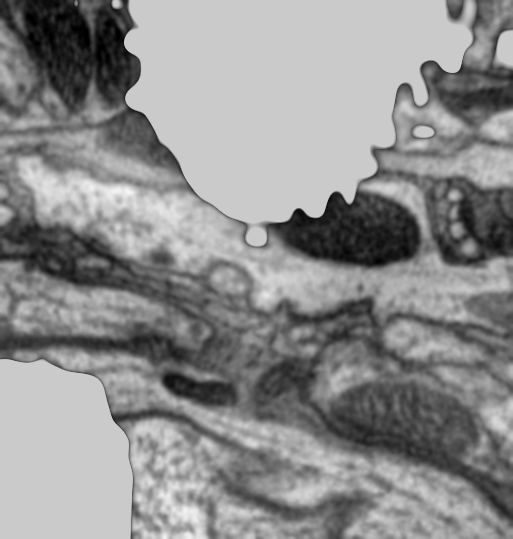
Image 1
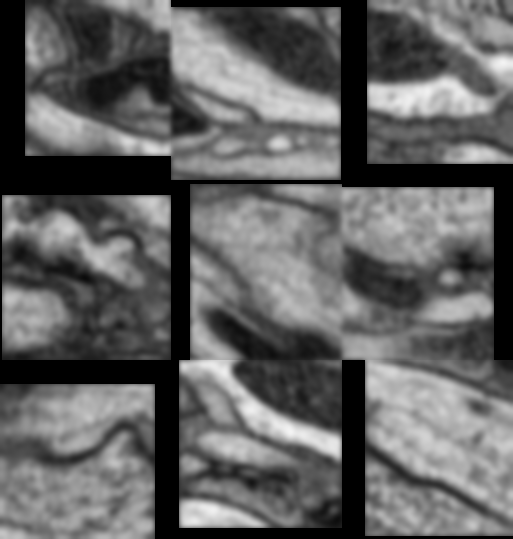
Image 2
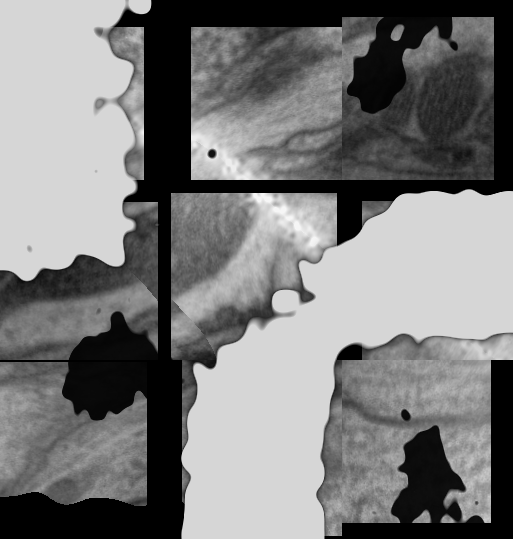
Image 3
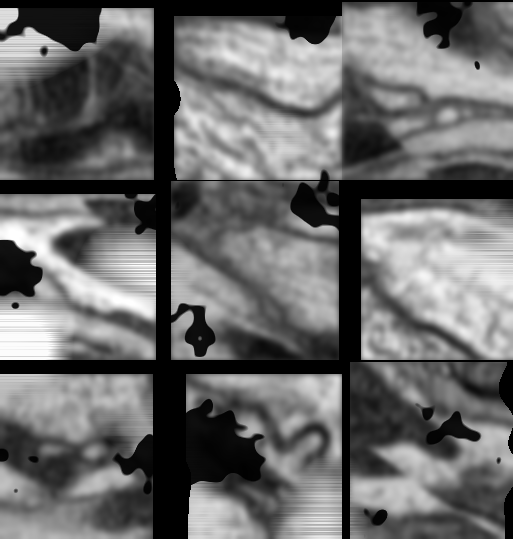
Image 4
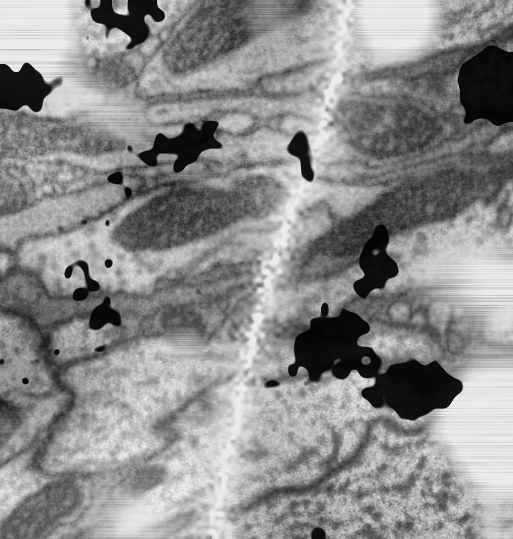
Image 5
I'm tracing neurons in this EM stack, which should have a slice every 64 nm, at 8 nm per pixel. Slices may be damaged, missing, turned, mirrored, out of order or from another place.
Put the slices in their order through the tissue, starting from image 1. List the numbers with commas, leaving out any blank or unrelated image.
1, 3, 4, 2, 5

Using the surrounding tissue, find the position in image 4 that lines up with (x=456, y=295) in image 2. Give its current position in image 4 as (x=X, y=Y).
(x=97, y=467)

